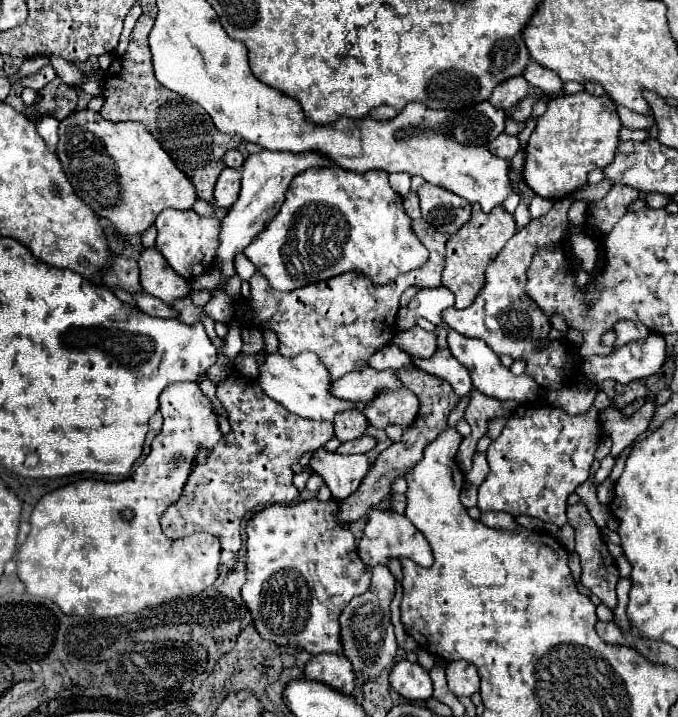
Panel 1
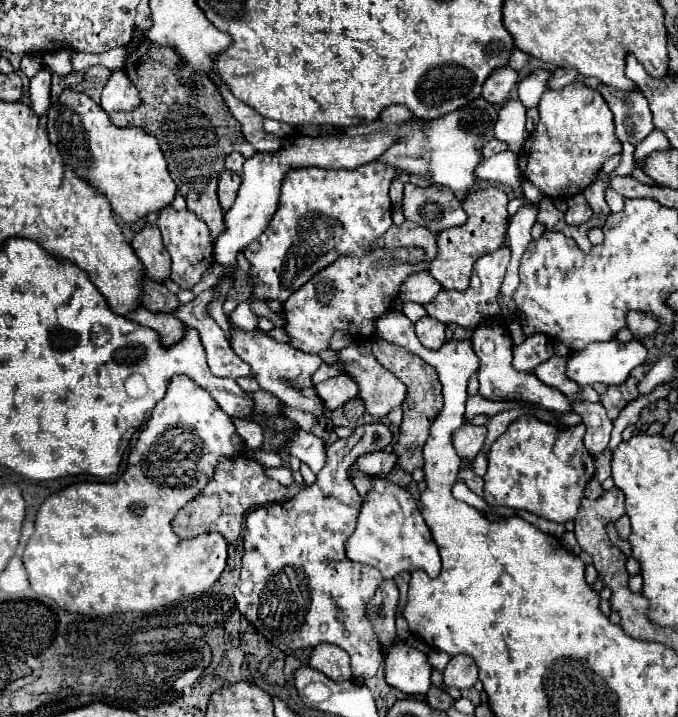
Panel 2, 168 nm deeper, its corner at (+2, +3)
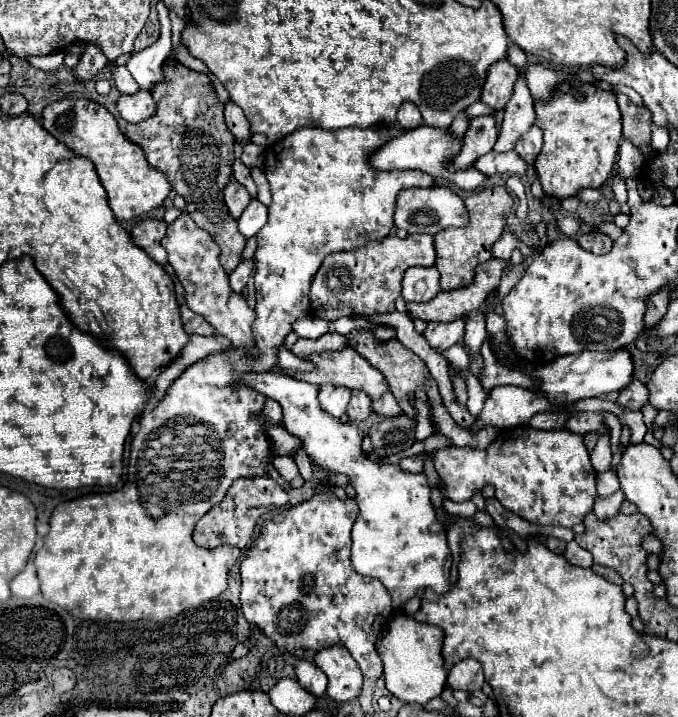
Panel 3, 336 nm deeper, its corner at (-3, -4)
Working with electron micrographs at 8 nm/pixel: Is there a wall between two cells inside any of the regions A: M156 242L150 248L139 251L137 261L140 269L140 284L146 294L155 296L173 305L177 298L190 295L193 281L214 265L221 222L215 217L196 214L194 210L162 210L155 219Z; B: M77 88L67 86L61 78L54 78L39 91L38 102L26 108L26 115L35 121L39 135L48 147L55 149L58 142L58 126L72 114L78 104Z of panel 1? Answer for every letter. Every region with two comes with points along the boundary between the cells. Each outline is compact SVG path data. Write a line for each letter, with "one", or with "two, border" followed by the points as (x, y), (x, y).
A: two, border (153, 245), (158, 249), (168, 265), (178, 275), (189, 281)
B: two, border (35, 120), (38, 115), (45, 113), (59, 120)

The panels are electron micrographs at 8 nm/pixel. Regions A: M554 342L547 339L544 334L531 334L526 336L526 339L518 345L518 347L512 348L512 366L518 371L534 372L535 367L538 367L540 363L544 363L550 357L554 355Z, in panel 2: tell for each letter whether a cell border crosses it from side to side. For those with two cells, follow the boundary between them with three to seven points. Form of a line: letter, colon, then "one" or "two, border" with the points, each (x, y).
A: one

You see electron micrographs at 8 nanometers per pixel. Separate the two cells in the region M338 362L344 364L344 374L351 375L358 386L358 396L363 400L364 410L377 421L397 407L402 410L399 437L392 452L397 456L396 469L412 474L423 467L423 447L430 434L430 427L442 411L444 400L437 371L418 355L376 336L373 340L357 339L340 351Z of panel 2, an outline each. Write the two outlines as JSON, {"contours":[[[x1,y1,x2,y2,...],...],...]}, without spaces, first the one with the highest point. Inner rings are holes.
{"contours":[[[376,336,372,340,372,352,379,364,391,371,407,388,403,406,400,407,402,410,402,423,398,427,399,437,392,445,392,452,395,453,398,459,394,469,403,469,405,473,412,474,415,469,423,467,423,447,429,437,431,425,443,409,444,400,441,382,437,371,431,365,425,363,418,355,407,351,404,347,388,343]],[[357,339,340,351,338,362,344,364,344,374,351,375,358,386,358,396,363,400,364,410,377,421,383,421,385,416,397,407,403,406,407,388,391,371,379,364,372,352,372,340]]]}

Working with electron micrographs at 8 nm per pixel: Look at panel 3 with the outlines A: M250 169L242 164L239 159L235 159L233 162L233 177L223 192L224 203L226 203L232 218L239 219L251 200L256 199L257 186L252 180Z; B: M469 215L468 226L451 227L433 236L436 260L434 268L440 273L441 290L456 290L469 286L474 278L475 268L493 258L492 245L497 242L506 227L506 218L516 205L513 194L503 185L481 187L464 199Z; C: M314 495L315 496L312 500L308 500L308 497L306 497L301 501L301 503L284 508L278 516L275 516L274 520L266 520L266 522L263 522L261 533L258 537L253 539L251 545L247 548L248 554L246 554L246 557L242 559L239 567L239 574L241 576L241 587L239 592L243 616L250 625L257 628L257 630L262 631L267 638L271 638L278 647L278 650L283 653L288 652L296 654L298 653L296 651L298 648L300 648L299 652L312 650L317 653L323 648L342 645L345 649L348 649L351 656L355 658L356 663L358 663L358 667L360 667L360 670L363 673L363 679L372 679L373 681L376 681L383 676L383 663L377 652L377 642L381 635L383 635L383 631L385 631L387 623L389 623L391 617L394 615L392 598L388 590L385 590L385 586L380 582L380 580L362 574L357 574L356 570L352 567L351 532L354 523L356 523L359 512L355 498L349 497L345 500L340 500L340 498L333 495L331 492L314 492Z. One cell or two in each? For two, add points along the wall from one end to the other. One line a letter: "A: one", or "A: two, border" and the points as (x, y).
A: two, border (232, 178), (239, 181), (253, 198)
B: one
C: one

